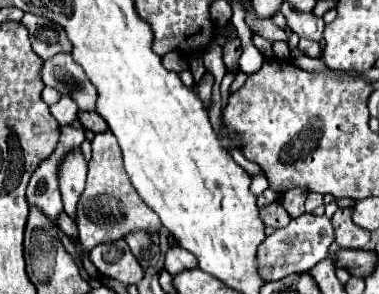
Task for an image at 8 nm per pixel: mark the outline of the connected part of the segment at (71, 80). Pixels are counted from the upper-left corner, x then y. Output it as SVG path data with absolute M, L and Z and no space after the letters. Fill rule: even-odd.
M58 53L44 61L40 77L44 85L72 95L82 111L92 111L96 105L96 89L88 81L86 73L76 65L70 53Z

